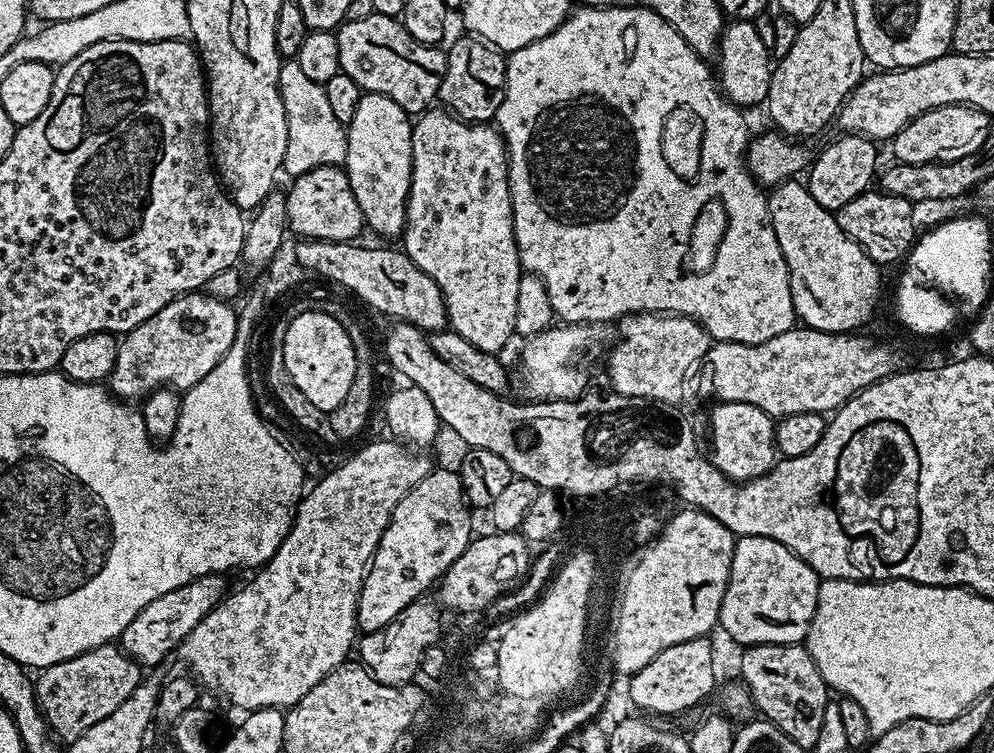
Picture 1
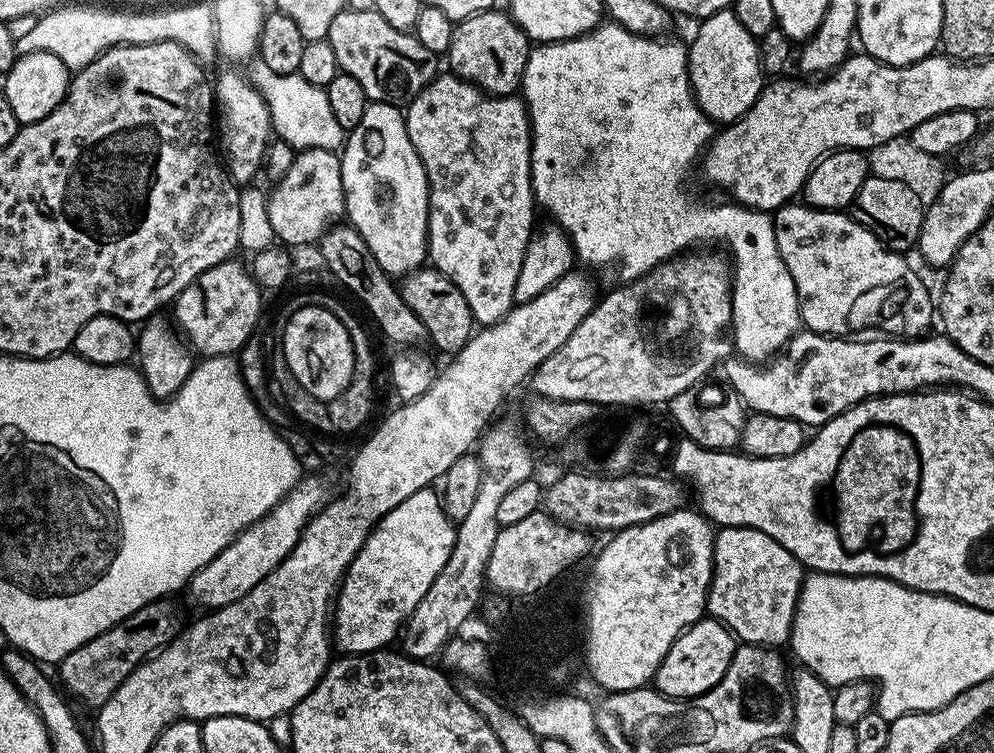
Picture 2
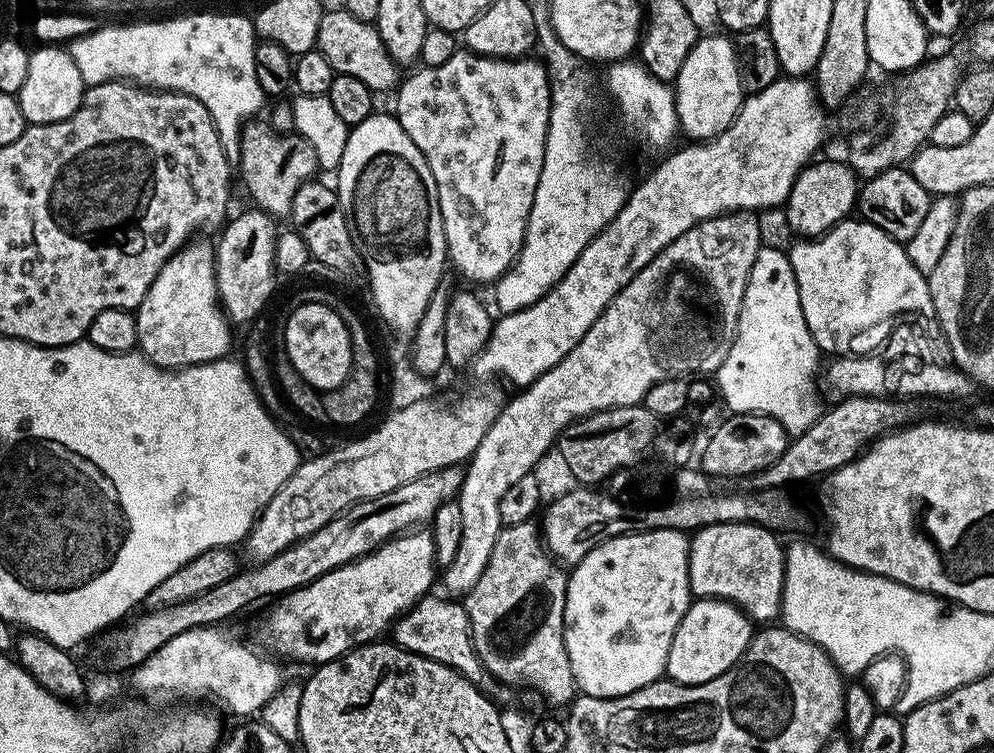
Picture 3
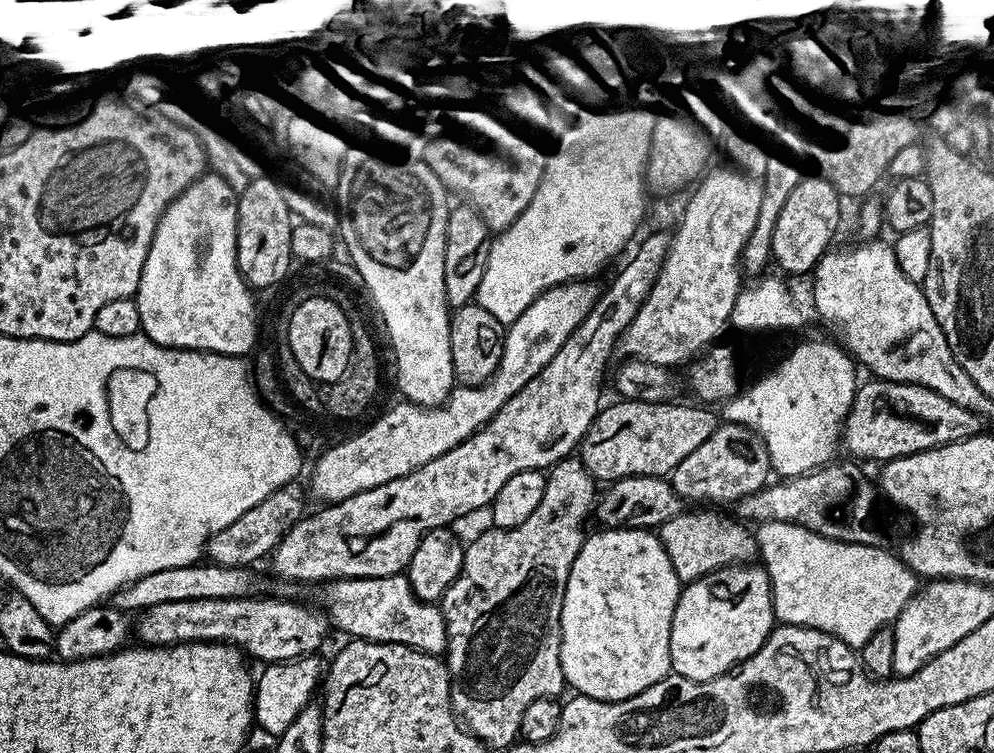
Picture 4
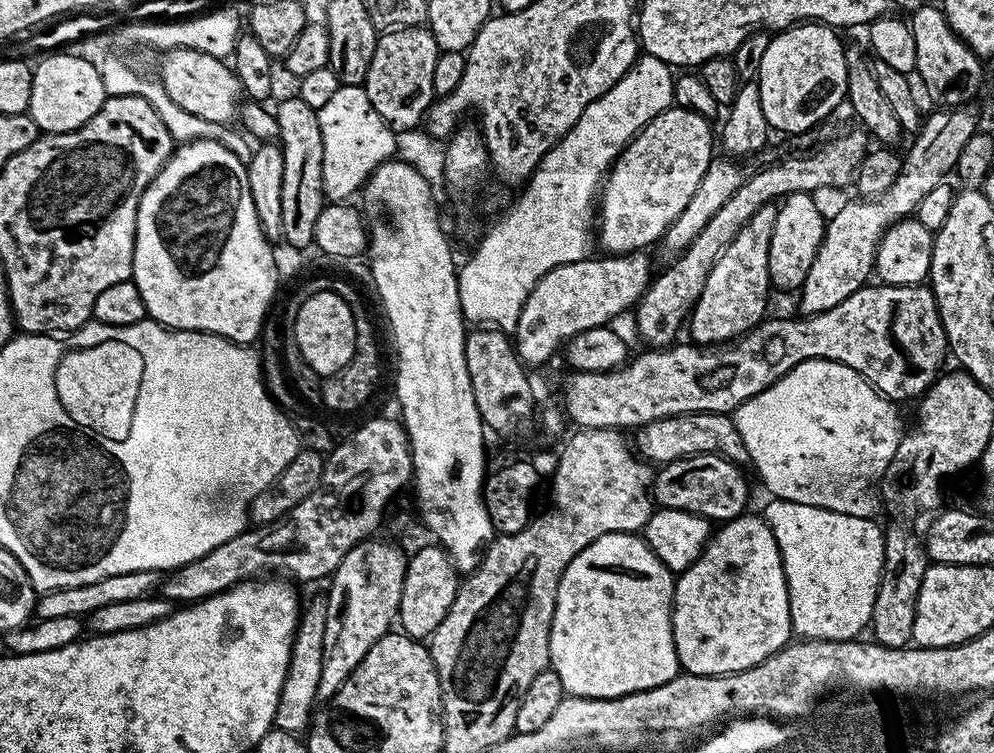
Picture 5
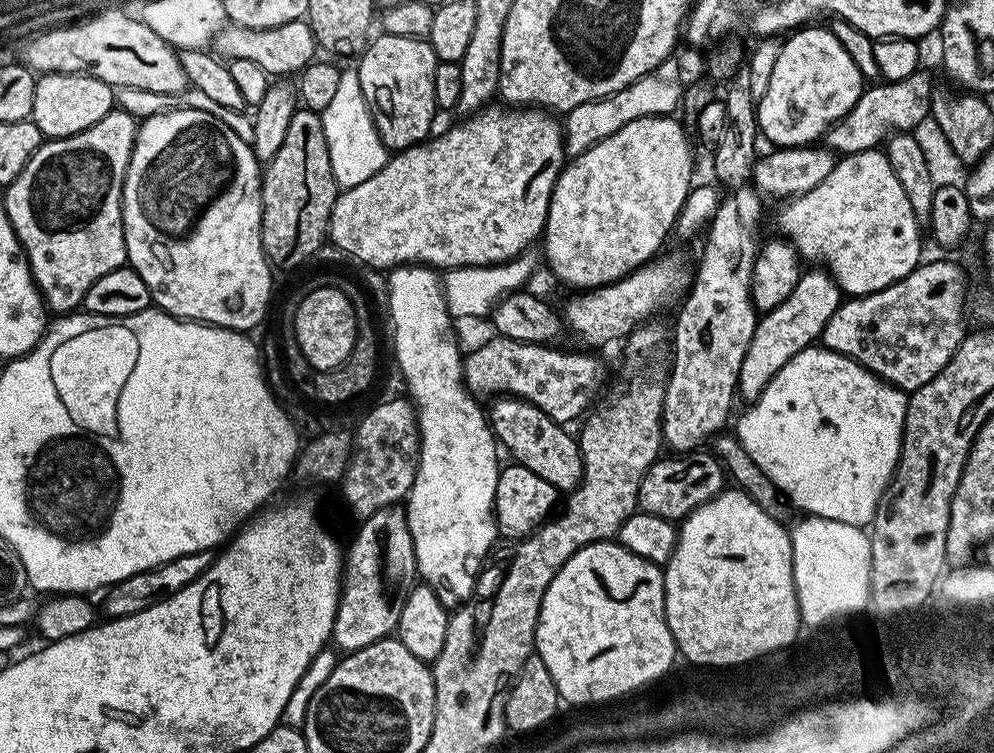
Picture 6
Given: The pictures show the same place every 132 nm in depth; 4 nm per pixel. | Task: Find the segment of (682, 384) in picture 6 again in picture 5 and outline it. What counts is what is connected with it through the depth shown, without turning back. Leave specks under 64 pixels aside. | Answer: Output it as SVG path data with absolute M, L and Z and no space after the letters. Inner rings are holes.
M775 203L762 206L758 214L754 214L748 222L738 230L738 234L726 250L714 262L710 274L706 278L706 286L702 286L702 294L693 306L690 319L686 324L686 332L691 339L701 346L727 344L756 327L765 319L768 308L768 255L770 254L770 234L774 234L774 218L777 205Z

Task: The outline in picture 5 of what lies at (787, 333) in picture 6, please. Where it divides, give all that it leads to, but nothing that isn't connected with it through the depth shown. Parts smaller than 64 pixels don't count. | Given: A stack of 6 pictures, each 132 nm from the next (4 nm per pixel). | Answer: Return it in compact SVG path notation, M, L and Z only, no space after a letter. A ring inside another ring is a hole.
M952 106L947 110L936 110L923 117L919 132L911 137L912 145L908 148L908 153L903 153L900 173L898 178L882 194L874 198L856 198L853 204L844 204L824 225L824 237L818 246L818 254L814 254L814 263L810 266L810 274L806 274L806 282L798 290L800 296L799 311L805 316L813 316L819 312L830 310L838 306L838 302L846 302L850 294L854 294L860 288L869 283L868 275L871 277L876 264L876 251L880 245L880 240L884 233L893 224L911 217L916 211L918 202L934 190L934 186L945 183L953 175L958 154L966 147L966 142L970 142L972 135L978 131L976 116L972 112L967 112L967 107Z

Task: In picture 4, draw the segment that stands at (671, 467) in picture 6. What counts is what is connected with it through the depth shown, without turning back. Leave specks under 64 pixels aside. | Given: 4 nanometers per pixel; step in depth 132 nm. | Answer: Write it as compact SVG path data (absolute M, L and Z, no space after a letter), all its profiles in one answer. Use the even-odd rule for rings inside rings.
M721 423L691 454L686 454L682 462L670 473L674 490L681 500L697 500L700 506L735 505L742 498L765 487L770 480L772 463L760 433L745 424Z

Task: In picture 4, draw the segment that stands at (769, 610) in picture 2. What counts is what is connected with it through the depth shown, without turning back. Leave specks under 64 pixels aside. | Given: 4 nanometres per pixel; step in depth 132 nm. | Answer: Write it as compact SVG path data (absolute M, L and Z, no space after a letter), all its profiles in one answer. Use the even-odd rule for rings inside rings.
M720 510L696 511L700 512L682 511L658 529L662 546L666 554L670 554L670 566L674 566L674 574L678 574L681 585L694 582L719 568L746 564L757 559L756 537L747 523L731 515L723 516Z

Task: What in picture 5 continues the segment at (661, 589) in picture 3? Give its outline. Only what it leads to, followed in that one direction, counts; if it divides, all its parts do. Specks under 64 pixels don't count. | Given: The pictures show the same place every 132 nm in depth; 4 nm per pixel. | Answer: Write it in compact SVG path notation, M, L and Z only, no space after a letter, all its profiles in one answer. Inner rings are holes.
M619 532L618 534L606 534L599 536L582 554L578 554L566 566L562 574L562 582L558 582L558 598L554 606L554 618L550 626L550 650L548 659L551 671L562 678L562 686L569 696L581 696L591 700L612 700L616 696L628 696L632 692L645 692L648 688L657 688L666 682L670 682L681 671L680 659L674 646L674 634L672 633L672 590L674 587L674 574L658 559L654 550L639 535L631 532Z

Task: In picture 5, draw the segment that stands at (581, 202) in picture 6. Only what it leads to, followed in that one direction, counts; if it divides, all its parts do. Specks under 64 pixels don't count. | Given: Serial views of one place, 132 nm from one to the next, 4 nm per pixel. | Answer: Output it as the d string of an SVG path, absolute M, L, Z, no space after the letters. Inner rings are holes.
M673 106L668 108L662 114L658 114L652 119L645 128L633 135L632 139L625 144L624 149L620 151L616 161L613 162L611 168L608 169L607 176L602 181L602 187L598 192L598 244L604 247L603 251L608 254L623 254L626 252L638 252L647 249L647 244L652 244L663 237L666 229L674 223L678 218L678 214L682 214L682 210L686 210L686 202L690 202L690 198L694 198L694 190L698 190L698 182L702 182L702 174L706 174L706 170L710 166L710 162L714 158L712 152L712 140L714 144L714 128L710 125L709 119L705 116L700 116L696 112L691 112L688 108Z

